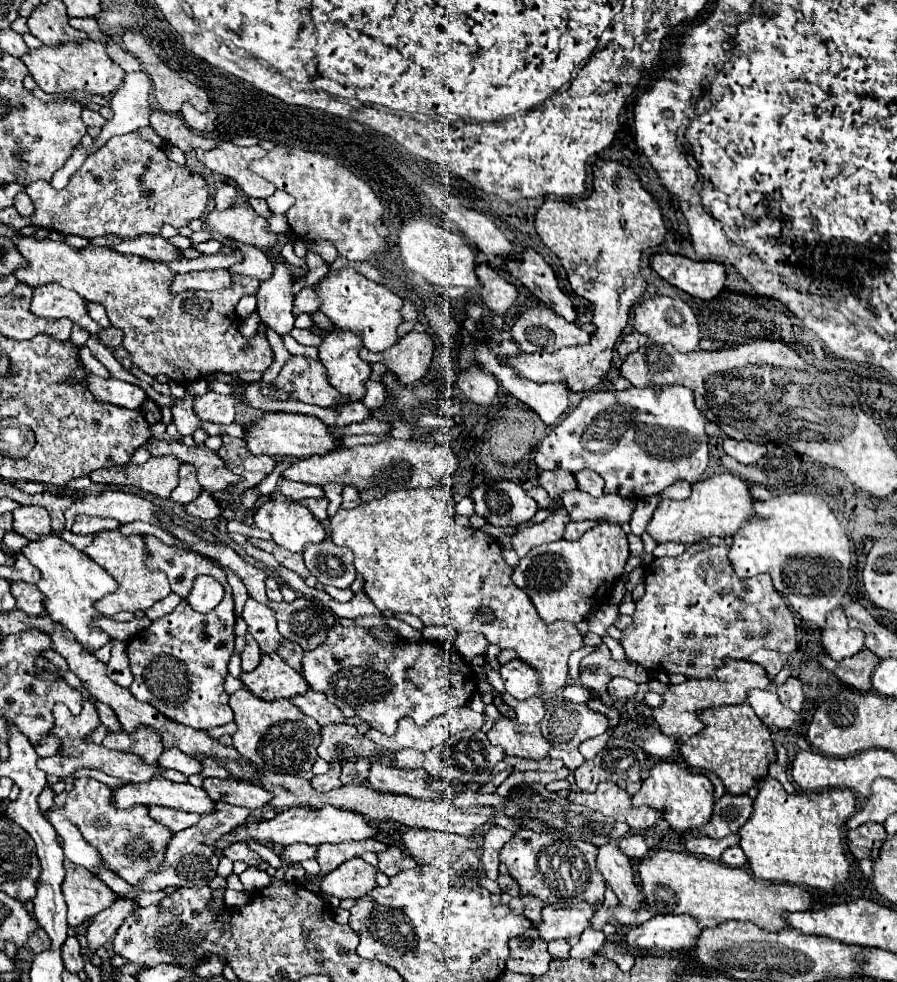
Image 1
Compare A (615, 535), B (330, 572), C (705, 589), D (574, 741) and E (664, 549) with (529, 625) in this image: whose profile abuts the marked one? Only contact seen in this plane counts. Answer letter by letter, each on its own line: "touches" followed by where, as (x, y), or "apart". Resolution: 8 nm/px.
A: touches (535, 606)
B: touches (350, 550)
C: apart
D: touches (551, 693)
E: apart

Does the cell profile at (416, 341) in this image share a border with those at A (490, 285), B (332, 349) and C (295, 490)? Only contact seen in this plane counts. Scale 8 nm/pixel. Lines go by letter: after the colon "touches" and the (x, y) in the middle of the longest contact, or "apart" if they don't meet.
A: apart
B: touches (362, 358)
C: apart

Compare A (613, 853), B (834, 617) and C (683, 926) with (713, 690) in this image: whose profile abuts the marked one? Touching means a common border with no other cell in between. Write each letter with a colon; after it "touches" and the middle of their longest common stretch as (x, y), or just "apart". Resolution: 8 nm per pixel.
A: apart
B: apart
C: apart

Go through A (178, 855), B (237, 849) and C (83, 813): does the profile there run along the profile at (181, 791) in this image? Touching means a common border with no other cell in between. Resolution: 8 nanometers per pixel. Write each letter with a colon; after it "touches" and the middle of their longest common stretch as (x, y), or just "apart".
A: touches (212, 811)
B: apart
C: touches (124, 808)

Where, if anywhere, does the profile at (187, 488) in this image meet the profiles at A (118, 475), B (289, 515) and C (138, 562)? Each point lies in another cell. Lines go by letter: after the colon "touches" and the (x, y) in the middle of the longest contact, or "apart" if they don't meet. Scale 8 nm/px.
A: touches (178, 480)
B: apart
C: apart

